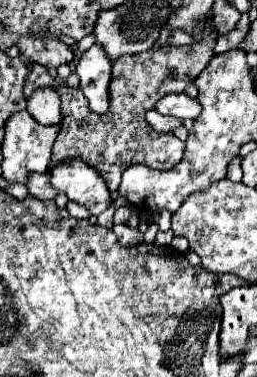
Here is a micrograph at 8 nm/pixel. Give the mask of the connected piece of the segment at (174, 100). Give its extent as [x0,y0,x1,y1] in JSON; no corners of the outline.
[155,93,201,119]

